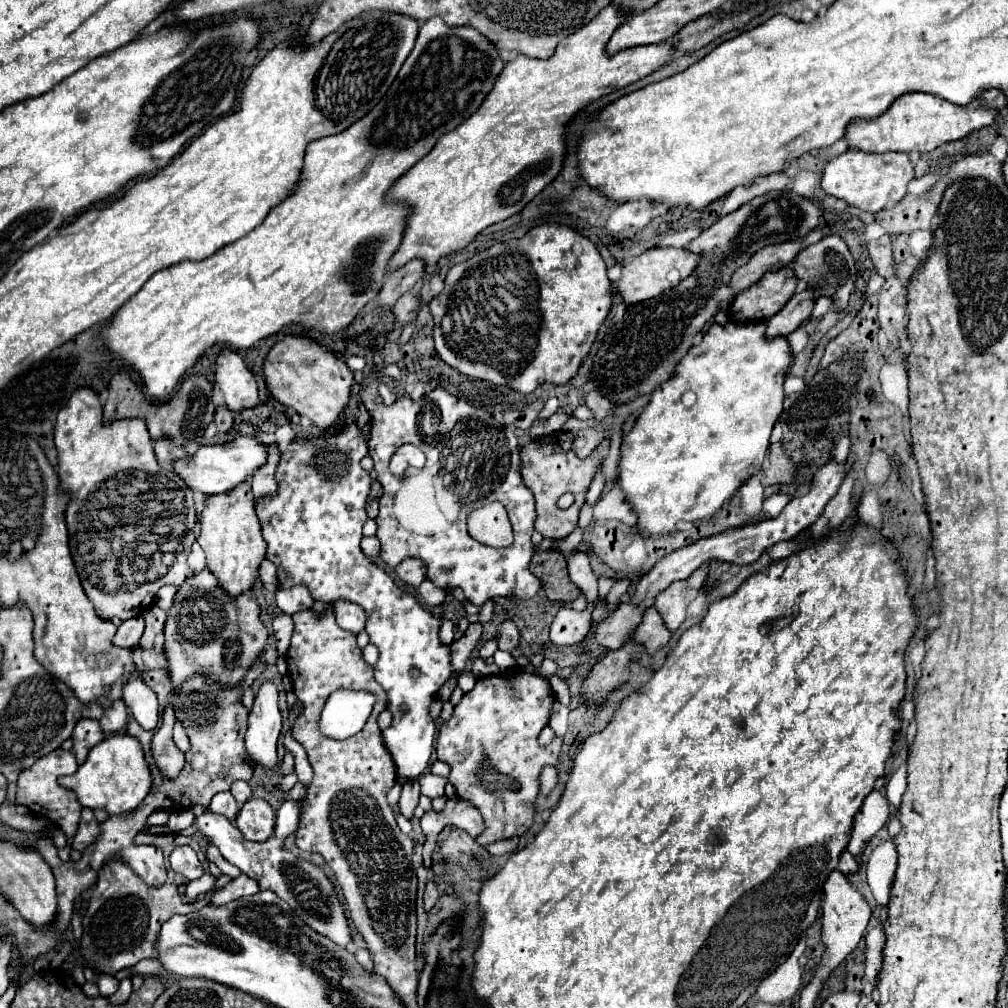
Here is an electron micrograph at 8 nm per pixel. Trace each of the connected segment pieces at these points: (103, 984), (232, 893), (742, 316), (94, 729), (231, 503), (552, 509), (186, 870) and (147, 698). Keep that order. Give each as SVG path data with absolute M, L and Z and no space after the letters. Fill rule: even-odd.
M100 975L98 977L98 989L100 989L102 997L110 997L110 995L116 993L118 981L114 977L110 977L110 975Z
M240 875L240 877L228 881L224 887L214 891L212 905L226 905L226 903L240 899L244 895L256 895L258 891L260 891L260 887L254 879L250 879L248 875Z
M790 267L766 273L758 283L744 289L730 305L730 317L738 323L758 323L776 315L796 291L796 275Z
M80 719L80 723L76 725L74 733L72 733L72 739L74 739L74 753L76 753L76 759L78 759L78 765L82 765L88 757L88 751L100 743L104 739L104 731L100 729L100 723L94 721L94 719Z
M244 481L240 487L234 487L228 493L206 497L204 511L200 513L200 535L196 541L206 553L208 569L216 575L220 587L230 597L238 597L252 589L258 567L266 555L266 543L254 507L256 503L252 489L248 481Z
M554 433L550 437L542 437L532 441L530 445L526 445L520 451L522 457L522 479L526 483L526 487L534 493L536 497L536 531L542 533L542 537L546 539L564 539L568 537L576 525L578 525L578 511L586 499L586 491L590 487L590 481L596 473L596 469L600 467L602 459L608 455L608 447L610 441L602 441L586 459L578 459L572 453L572 433ZM564 493L572 493L576 499L572 503L572 507L568 509L560 509L556 507L558 497L562 497Z
M176 847L170 855L170 867L174 873L182 875L184 879L192 881L202 875L202 865L196 857L196 853L188 847Z
M136 671L130 681L126 681L122 691L122 701L128 705L136 721L146 730L153 730L159 721L159 703L156 693L142 681L142 675Z

